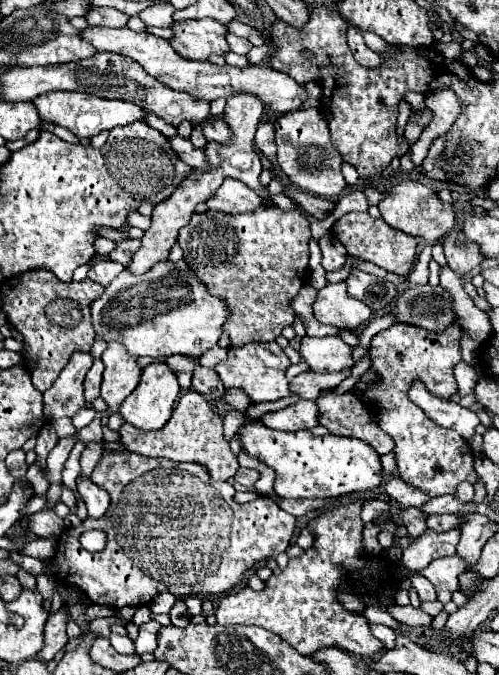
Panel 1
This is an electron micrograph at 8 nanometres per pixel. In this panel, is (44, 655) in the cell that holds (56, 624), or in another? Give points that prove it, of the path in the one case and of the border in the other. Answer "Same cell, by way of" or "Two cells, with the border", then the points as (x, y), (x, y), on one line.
Same cell, by way of (52, 642)

